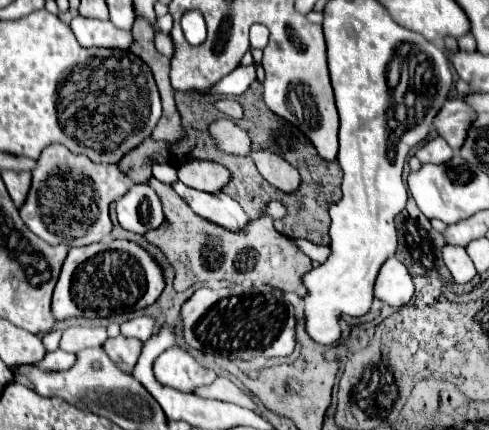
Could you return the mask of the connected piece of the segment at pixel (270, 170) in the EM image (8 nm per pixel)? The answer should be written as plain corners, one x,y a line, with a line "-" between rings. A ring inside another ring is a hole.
269,150
252,151
252,157
260,175
274,187
292,193
300,187
300,175
298,171
284,161
280,155
274,155

